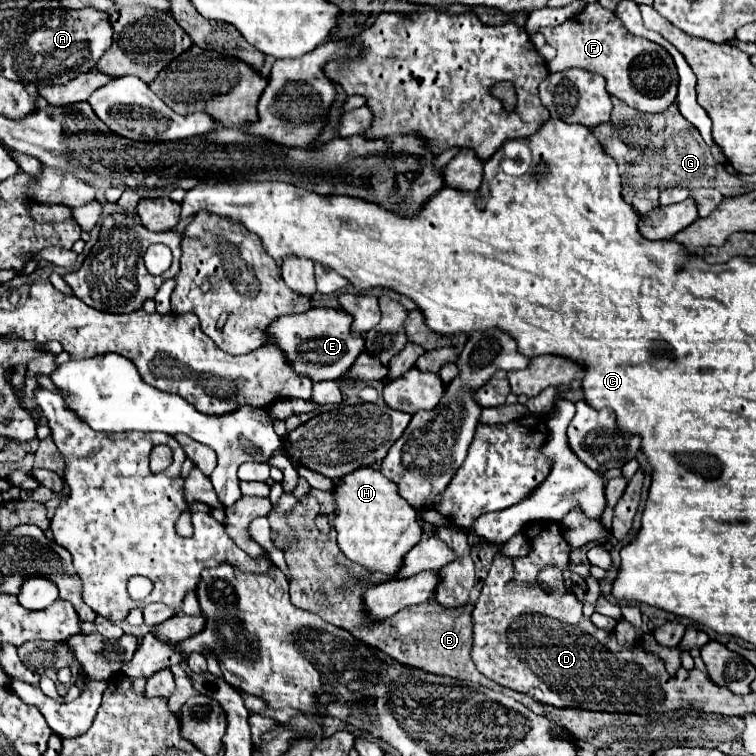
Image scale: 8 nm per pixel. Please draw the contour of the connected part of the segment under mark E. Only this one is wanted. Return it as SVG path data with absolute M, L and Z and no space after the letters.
M313 307L299 315L283 315L269 325L267 333L271 343L281 347L291 367L297 373L309 375L315 383L325 379L341 379L365 349L363 335L351 331L349 313L333 307Z

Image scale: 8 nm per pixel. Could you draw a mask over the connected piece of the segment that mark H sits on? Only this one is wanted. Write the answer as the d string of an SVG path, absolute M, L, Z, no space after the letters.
M365 467L339 479L339 485L333 487L333 497L333 527L345 557L361 563L367 571L395 575L401 567L403 555L417 545L423 535L417 511L397 495L397 485L393 485L393 481L389 481L379 469Z

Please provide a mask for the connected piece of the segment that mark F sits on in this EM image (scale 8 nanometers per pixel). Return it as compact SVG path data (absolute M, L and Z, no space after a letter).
M599 3L587 5L581 13L567 19L557 27L541 27L539 33L545 41L557 49L549 71L581 67L591 73L601 73L607 79L607 91L629 107L643 113L661 113L677 97L677 69L673 57L657 43L645 37L631 35L613 11L607 11Z

